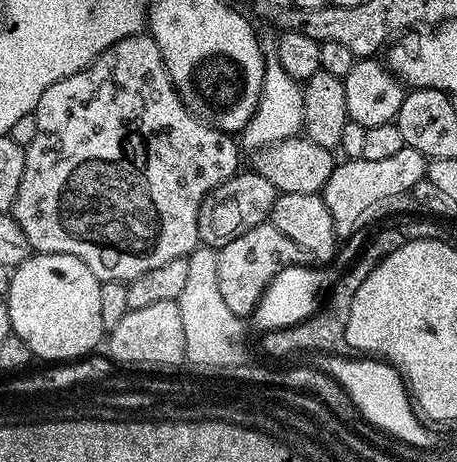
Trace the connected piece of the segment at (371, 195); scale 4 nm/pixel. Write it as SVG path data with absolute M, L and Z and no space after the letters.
M403 145L397 156L388 156L386 160L365 160L364 158L348 158L340 161L323 185L321 197L333 216L335 233L340 239L354 235L354 224L357 216L378 199L388 196L410 194L414 186L424 181L428 159L421 152Z

